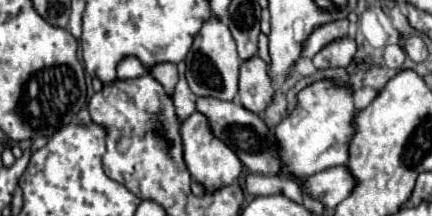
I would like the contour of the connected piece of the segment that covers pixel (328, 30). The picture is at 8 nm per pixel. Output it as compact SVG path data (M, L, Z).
M341 19L341 21L335 21L335 23L325 23L325 25L315 27L313 33L305 39L301 55L303 57L313 57L327 43L331 43L331 41L335 41L339 37L345 37L347 35L347 27L349 27L349 21L347 19Z

